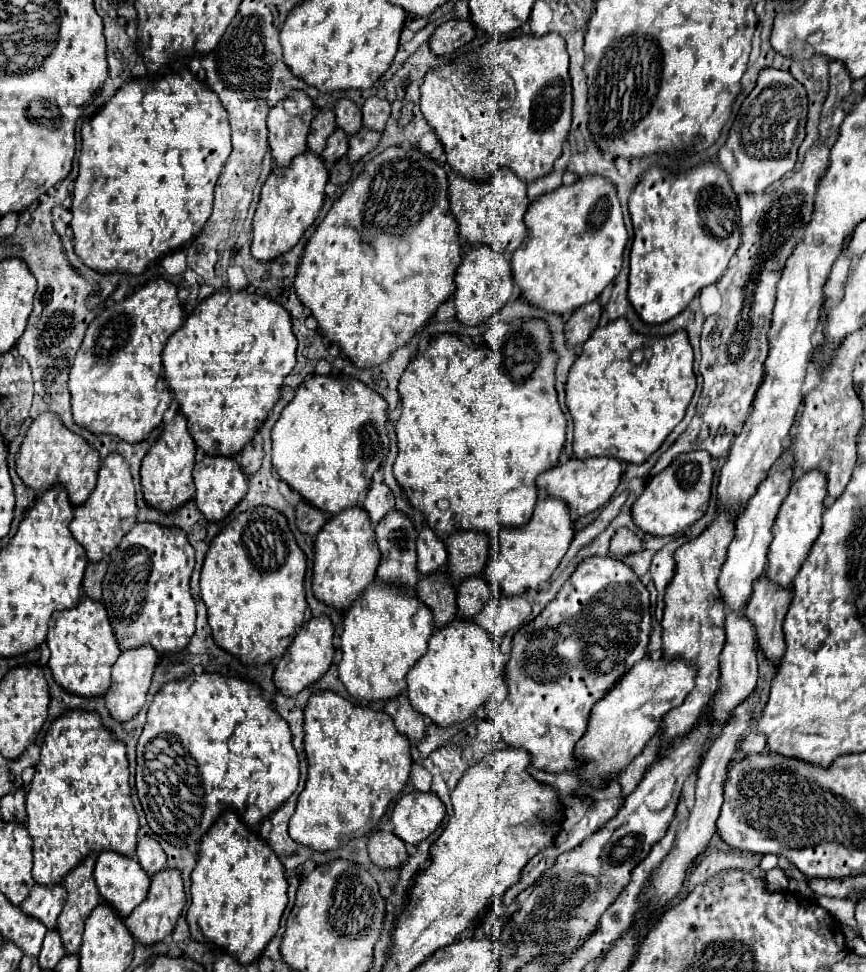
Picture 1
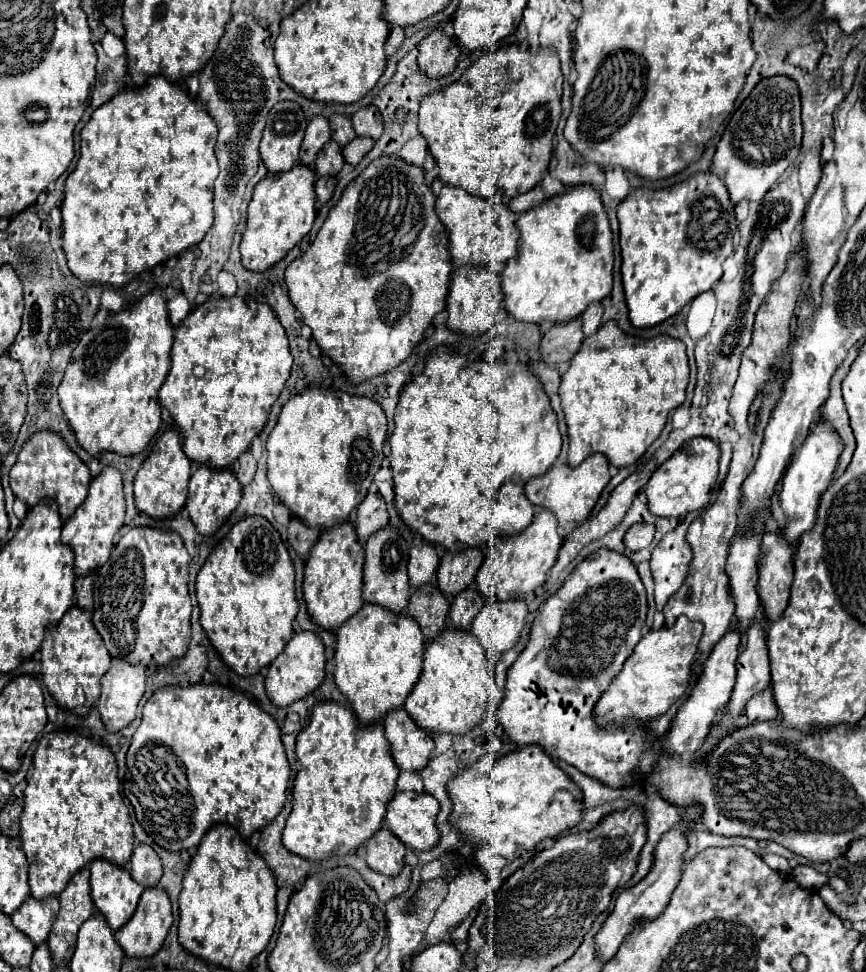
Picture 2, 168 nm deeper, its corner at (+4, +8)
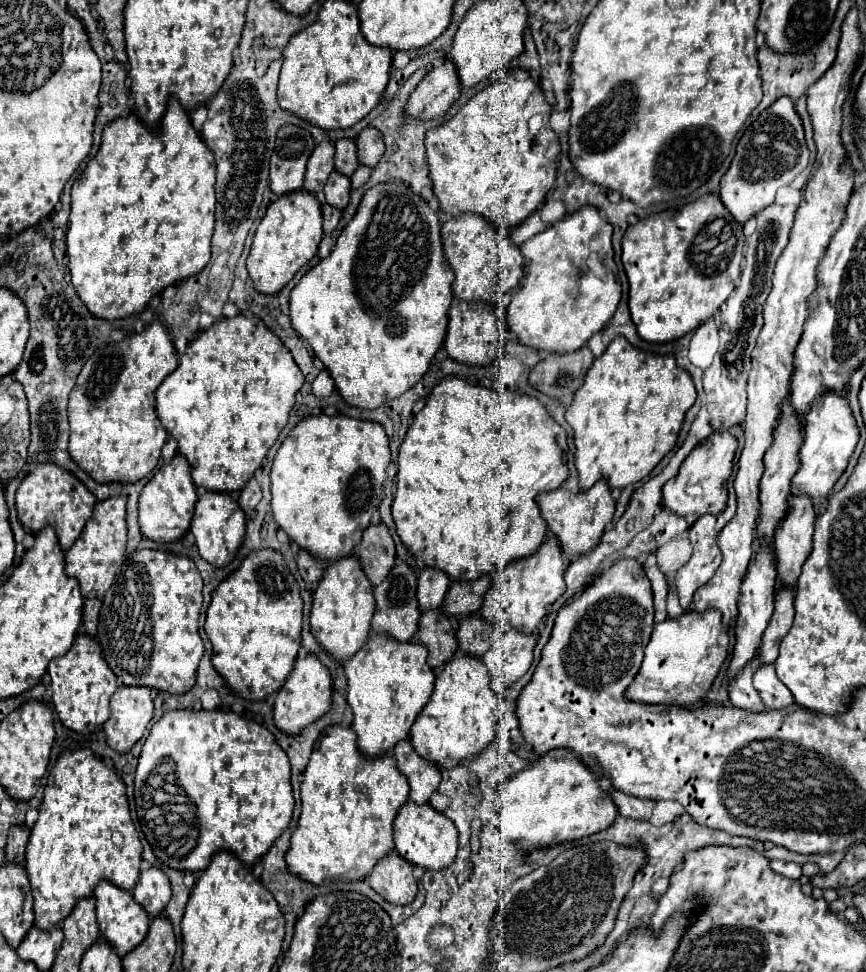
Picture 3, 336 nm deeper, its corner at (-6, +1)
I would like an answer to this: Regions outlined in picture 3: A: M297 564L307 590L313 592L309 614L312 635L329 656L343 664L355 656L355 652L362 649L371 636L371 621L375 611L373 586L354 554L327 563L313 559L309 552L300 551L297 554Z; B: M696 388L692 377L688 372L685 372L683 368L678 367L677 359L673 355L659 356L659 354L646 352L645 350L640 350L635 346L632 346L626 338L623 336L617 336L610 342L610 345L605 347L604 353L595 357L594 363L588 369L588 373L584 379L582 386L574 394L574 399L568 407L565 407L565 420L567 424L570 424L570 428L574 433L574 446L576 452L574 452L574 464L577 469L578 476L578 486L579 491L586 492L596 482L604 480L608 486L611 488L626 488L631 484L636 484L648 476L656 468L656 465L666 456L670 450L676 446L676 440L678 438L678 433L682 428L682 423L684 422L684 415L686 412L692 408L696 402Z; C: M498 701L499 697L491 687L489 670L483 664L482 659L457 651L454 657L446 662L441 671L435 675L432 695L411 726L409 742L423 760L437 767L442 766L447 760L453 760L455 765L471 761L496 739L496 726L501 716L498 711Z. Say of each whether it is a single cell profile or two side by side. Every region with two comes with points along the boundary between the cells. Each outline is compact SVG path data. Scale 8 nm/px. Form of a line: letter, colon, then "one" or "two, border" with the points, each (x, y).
A: two, border (327, 563), (321, 578), (313, 593)
B: one
C: one

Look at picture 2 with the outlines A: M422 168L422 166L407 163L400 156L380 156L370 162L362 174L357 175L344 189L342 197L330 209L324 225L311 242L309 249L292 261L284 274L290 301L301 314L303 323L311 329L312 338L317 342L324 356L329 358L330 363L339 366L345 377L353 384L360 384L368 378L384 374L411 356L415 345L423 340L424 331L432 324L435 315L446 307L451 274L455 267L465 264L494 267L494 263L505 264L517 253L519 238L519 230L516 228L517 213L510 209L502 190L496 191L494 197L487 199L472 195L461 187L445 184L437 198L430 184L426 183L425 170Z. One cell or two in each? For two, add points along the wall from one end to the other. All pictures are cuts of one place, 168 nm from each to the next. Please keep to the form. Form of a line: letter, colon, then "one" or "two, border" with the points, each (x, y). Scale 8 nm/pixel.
A: two, border (437, 198), (434, 210), (436, 216), (446, 229), (447, 249), (454, 267)

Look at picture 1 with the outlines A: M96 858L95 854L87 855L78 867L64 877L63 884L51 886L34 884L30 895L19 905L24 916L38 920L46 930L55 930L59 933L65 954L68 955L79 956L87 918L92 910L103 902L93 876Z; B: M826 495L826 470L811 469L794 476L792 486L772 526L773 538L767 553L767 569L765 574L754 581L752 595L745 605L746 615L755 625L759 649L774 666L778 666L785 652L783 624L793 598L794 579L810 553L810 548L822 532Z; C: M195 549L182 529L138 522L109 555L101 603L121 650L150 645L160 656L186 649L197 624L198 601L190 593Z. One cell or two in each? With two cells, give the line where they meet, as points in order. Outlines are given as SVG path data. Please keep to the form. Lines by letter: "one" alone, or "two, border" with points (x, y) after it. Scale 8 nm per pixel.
A: two, border (63, 883), (66, 899), (57, 916), (55, 929)
B: two, border (765, 573), (771, 580), (781, 586), (791, 587)
C: one

